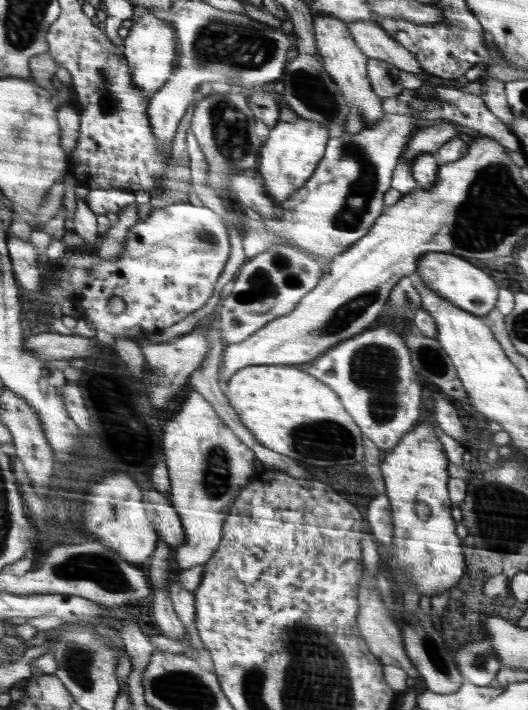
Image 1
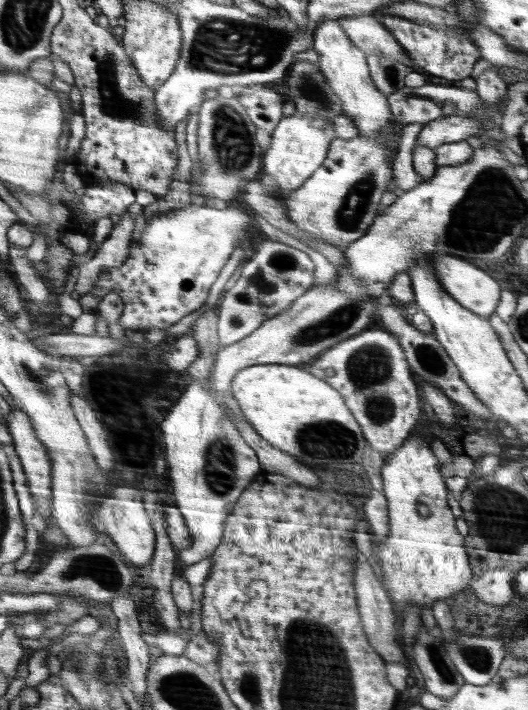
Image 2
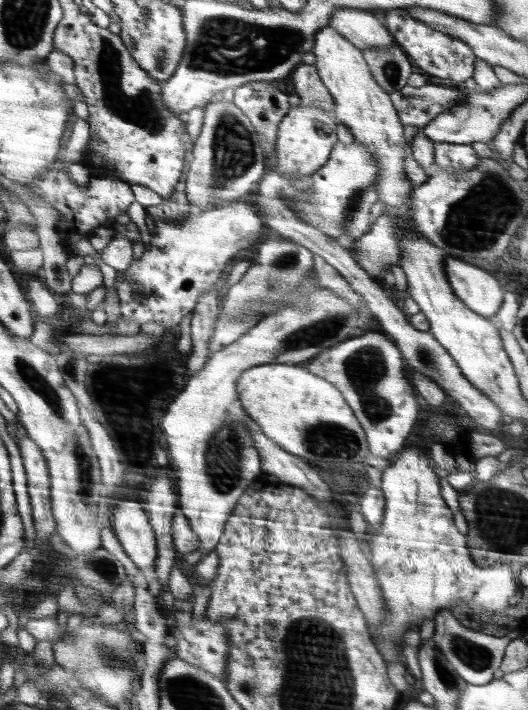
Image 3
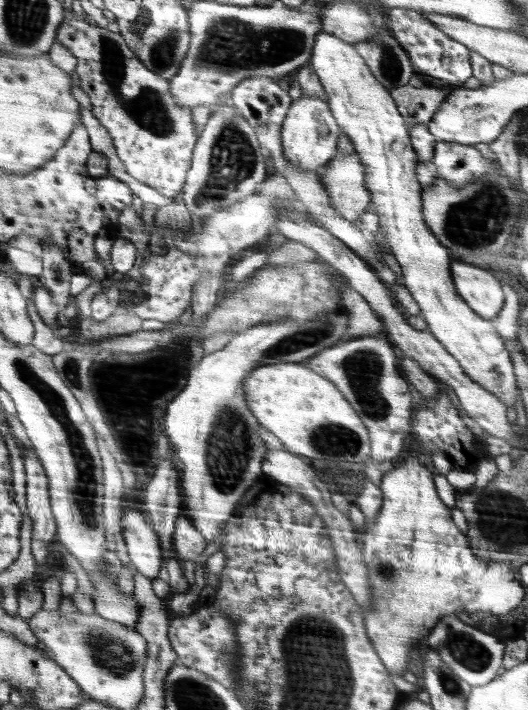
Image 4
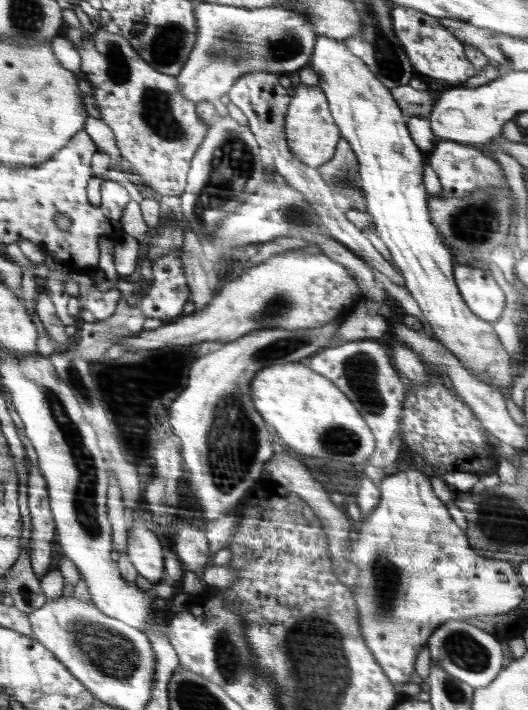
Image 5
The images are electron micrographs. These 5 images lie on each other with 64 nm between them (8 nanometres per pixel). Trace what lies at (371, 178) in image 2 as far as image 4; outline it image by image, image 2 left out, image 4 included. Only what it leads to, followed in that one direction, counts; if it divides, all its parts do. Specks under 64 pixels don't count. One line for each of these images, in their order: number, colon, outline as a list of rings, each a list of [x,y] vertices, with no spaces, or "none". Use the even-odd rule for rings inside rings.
3: [[[341,142],[335,146],[335,152],[331,154],[329,164],[325,164],[317,174],[313,174],[311,180],[311,192],[313,198],[295,198],[297,210],[301,210],[303,220],[315,224],[329,236],[335,236],[337,240],[343,238],[343,228],[347,228],[355,236],[365,236],[369,232],[369,214],[375,214],[379,200],[377,190],[377,178],[379,178],[379,166],[373,160],[371,152],[355,142],[353,146],[343,146]]]
4: [[[359,154],[349,158],[335,158],[331,168],[321,174],[331,198],[335,200],[335,208],[345,220],[357,224],[357,218],[363,212],[369,212],[371,206],[371,190],[367,188],[365,164]]]

